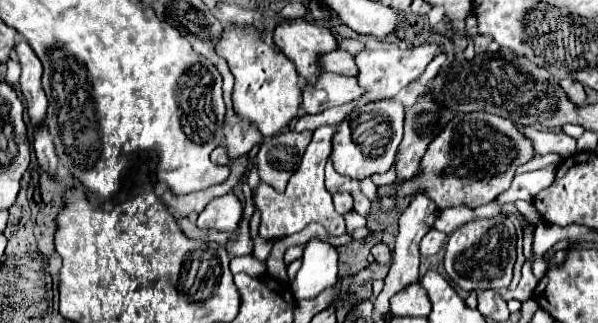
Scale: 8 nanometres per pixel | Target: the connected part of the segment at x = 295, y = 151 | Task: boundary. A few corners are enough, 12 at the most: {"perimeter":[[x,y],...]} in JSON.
{"perimeter":[[311,131],[265,137],[257,153],[261,181],[283,191]]}

